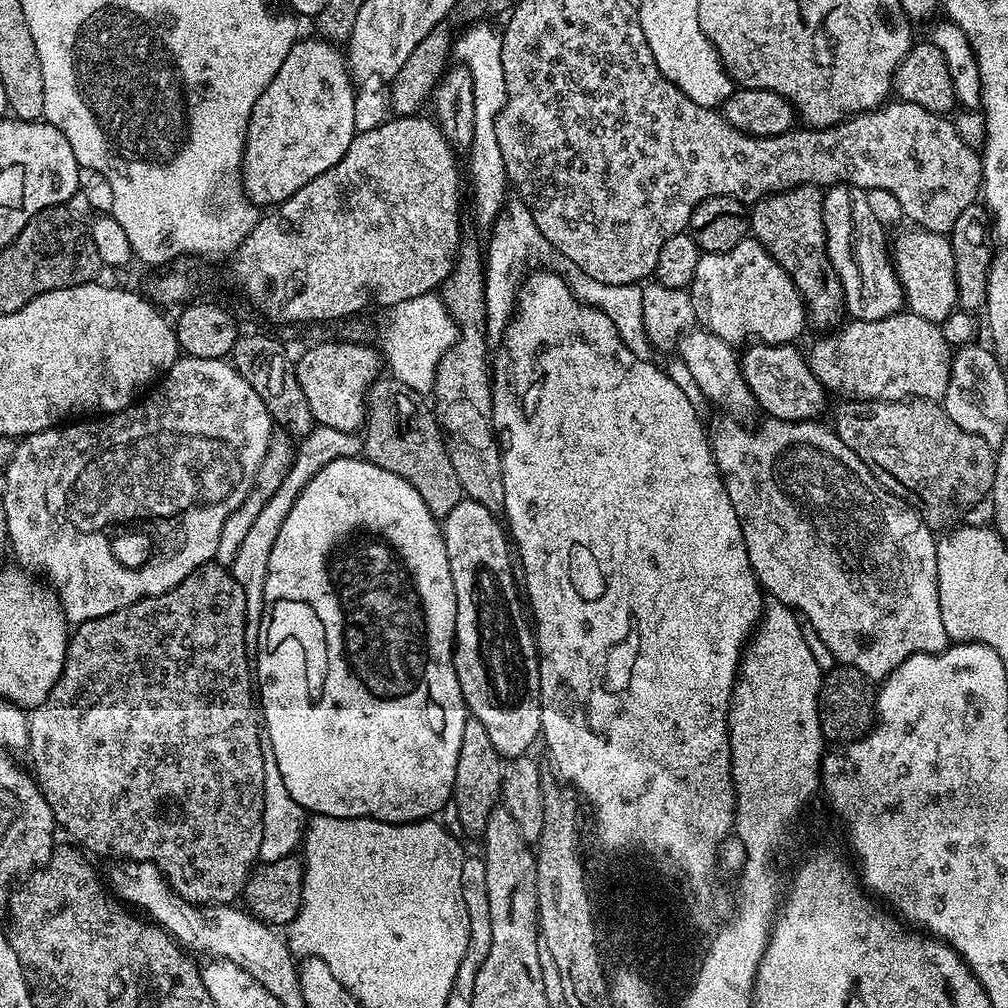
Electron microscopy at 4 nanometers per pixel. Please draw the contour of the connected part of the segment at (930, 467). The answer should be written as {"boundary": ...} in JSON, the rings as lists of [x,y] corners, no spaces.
{"boundary":[[[854,400],[840,402],[830,421],[838,438],[862,458],[862,462],[874,474],[881,486],[916,509],[929,528],[948,530],[959,525],[971,508],[987,501],[992,495],[996,464],[996,452],[978,434],[962,430],[954,418],[944,413],[939,403],[931,400]]]}

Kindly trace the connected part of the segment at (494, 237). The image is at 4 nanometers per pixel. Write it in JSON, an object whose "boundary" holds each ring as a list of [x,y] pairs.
{"boundary":[[[509,197],[499,210],[493,226],[488,231],[488,248],[487,244],[484,250],[485,254],[485,279],[484,279],[484,301],[486,302],[487,326],[485,332],[488,336],[489,343],[499,343],[504,334],[504,328],[515,313],[516,294],[518,291],[518,279],[515,276],[519,274],[522,266],[521,258],[534,258],[546,250],[544,239],[541,238],[540,231],[534,224],[533,214],[529,208],[522,202],[520,197]]]}

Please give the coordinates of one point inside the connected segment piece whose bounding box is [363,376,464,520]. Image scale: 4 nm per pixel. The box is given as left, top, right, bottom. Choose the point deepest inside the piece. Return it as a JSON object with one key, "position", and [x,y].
{"position":[401,434]}

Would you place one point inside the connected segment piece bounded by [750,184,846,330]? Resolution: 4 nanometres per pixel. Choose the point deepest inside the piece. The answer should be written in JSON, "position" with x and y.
{"position":[790,225]}

